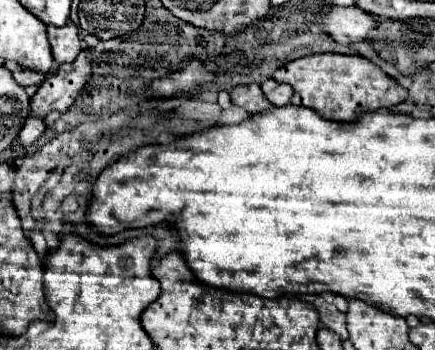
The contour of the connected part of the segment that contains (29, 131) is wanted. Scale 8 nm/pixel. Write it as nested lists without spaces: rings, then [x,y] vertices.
[[[28,116],[28,120],[24,122],[24,128],[22,128],[22,132],[20,132],[20,136],[18,136],[18,142],[20,144],[24,144],[24,146],[28,146],[28,144],[34,144],[38,138],[40,138],[40,134],[46,130],[46,124],[44,124],[44,118],[42,116]]]

